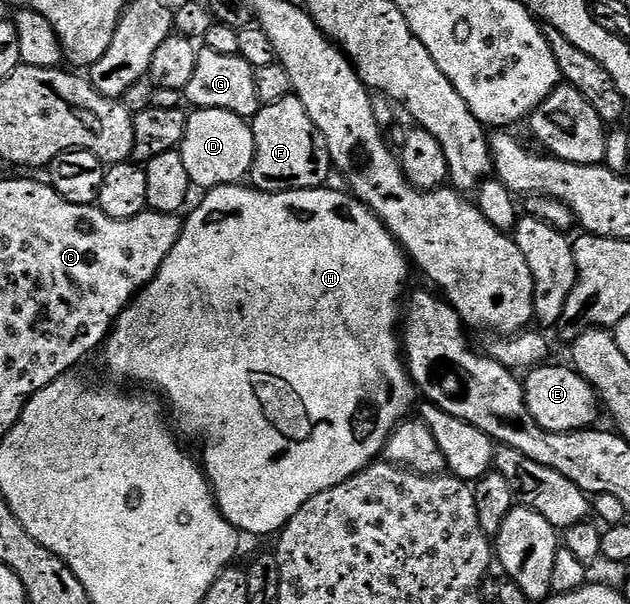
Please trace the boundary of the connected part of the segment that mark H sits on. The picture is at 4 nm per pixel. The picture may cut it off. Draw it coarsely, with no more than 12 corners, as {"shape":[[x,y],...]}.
{"shape":[[221,185],[104,342],[239,534],[379,460],[412,262]]}

